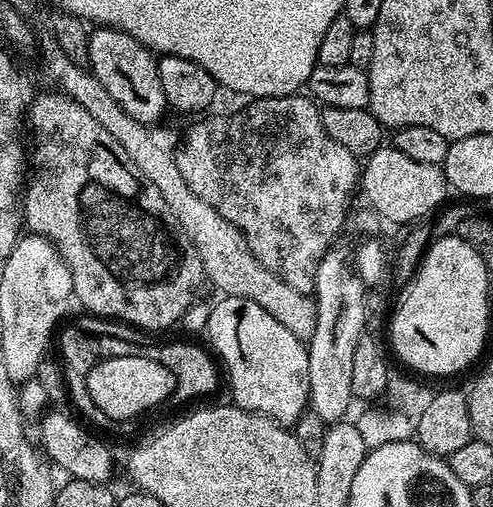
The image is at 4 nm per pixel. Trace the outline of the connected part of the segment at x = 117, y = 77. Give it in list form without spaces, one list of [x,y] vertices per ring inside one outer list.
[[[97,27],[90,32],[88,68],[95,75],[95,79],[99,79],[103,87],[107,87],[111,99],[115,99],[115,103],[119,103],[119,107],[123,107],[123,111],[127,111],[131,119],[137,119],[139,123],[152,127],[167,113],[157,62],[158,58],[153,50],[123,31]]]

